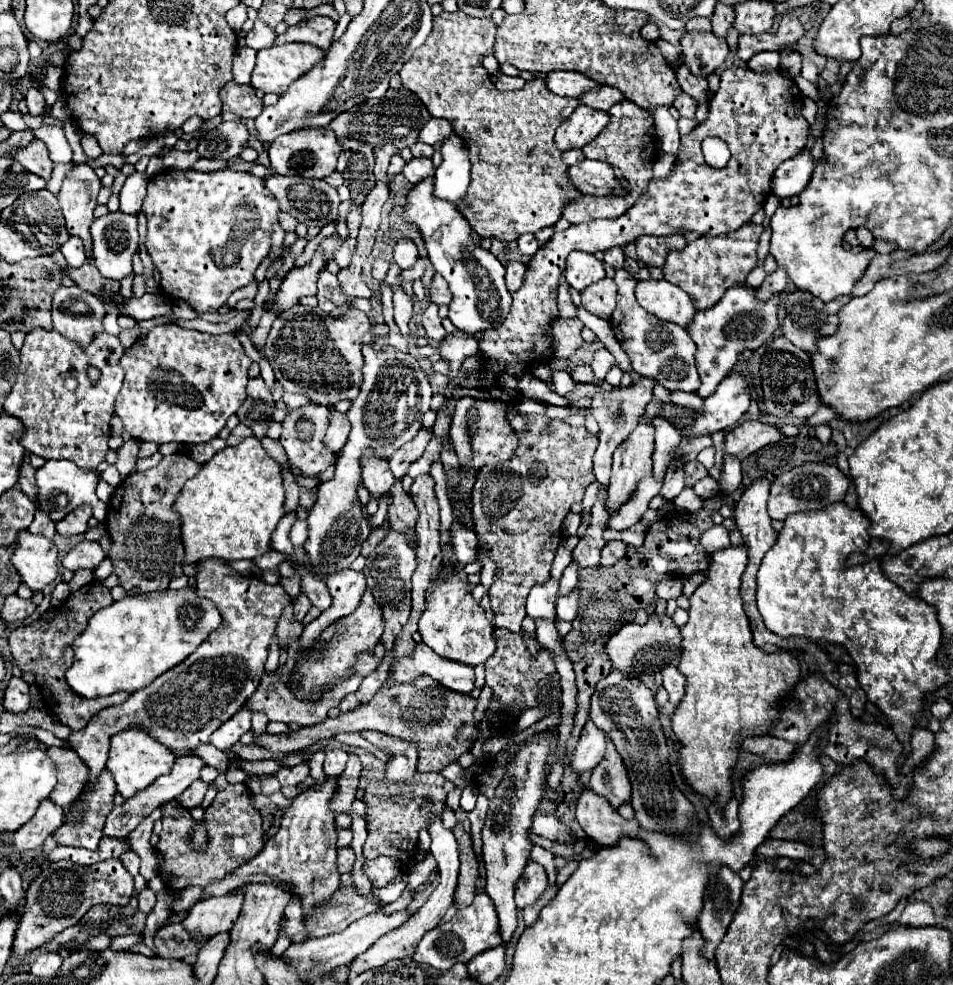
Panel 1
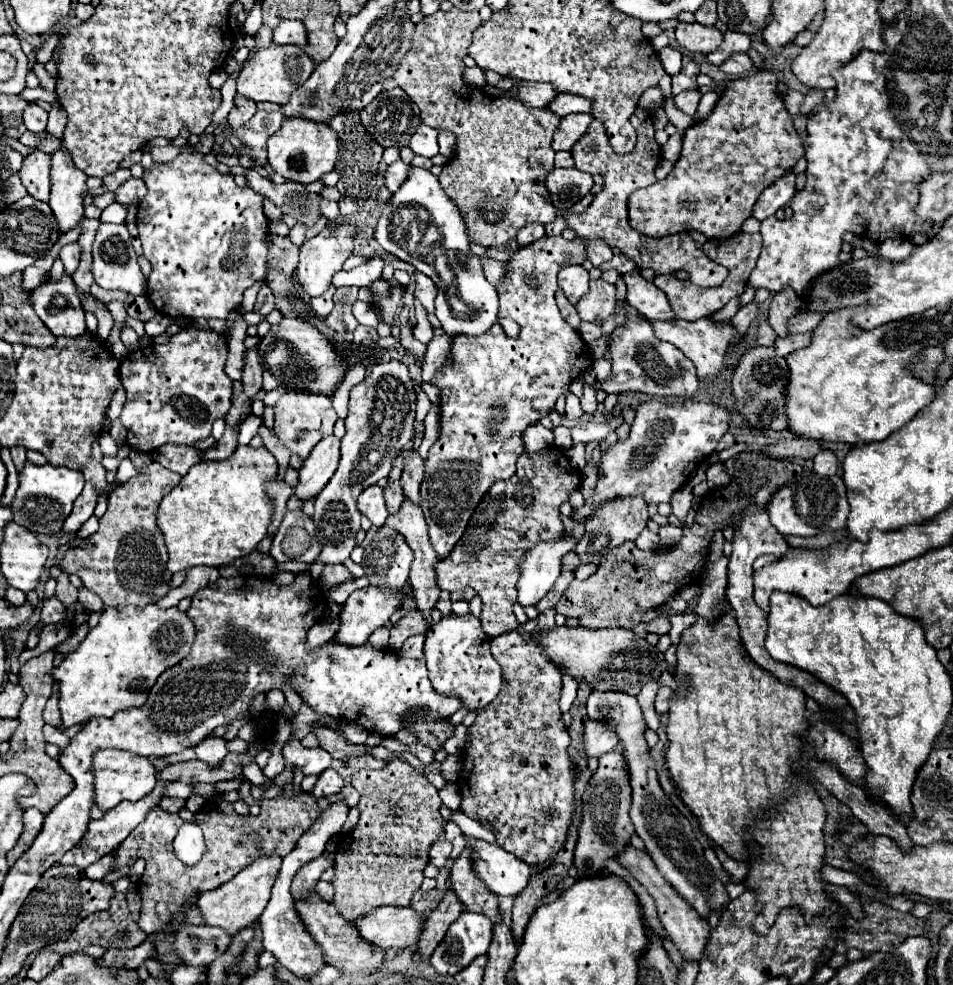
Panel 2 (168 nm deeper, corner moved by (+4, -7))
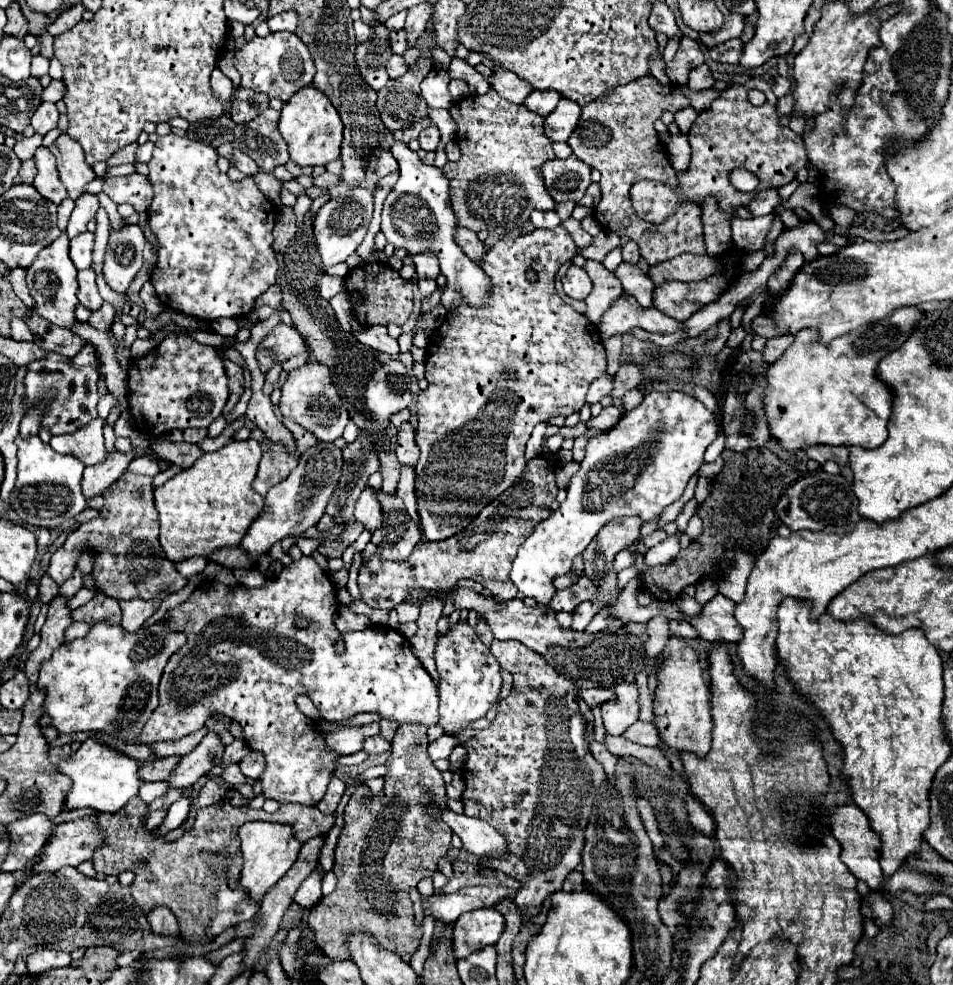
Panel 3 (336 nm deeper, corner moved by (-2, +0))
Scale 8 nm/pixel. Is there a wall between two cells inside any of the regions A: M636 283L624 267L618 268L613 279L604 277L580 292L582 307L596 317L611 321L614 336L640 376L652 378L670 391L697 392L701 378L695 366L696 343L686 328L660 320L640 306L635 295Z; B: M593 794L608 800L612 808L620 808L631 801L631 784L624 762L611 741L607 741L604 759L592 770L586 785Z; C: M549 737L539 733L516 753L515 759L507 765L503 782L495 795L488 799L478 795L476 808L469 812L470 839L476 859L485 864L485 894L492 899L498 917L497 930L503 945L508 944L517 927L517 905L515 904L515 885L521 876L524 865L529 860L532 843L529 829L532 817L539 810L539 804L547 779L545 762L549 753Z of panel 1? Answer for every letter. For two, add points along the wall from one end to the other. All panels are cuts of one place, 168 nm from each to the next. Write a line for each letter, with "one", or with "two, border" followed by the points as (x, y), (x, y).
A: two, border (613, 279), (617, 291), (616, 303), (610, 319)
B: one
C: two, border (489, 799), (488, 809), (481, 829), (483, 859)

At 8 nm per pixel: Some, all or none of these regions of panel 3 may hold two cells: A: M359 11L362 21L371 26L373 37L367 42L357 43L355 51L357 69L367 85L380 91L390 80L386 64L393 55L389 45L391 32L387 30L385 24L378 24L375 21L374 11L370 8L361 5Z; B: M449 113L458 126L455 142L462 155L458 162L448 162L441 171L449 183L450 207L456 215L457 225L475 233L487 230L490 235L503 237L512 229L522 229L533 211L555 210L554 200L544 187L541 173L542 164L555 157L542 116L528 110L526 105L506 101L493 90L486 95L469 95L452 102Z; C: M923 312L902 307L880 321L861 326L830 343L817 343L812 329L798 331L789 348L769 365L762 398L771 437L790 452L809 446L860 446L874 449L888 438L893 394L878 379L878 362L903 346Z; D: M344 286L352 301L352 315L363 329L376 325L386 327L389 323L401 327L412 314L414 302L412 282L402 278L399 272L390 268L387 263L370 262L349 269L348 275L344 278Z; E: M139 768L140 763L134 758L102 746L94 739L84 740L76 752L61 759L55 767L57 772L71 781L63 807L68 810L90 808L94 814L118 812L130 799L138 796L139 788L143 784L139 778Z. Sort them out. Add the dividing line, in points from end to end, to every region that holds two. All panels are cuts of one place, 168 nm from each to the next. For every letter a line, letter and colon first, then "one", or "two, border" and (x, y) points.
A: one
B: one
C: one
D: one
E: one

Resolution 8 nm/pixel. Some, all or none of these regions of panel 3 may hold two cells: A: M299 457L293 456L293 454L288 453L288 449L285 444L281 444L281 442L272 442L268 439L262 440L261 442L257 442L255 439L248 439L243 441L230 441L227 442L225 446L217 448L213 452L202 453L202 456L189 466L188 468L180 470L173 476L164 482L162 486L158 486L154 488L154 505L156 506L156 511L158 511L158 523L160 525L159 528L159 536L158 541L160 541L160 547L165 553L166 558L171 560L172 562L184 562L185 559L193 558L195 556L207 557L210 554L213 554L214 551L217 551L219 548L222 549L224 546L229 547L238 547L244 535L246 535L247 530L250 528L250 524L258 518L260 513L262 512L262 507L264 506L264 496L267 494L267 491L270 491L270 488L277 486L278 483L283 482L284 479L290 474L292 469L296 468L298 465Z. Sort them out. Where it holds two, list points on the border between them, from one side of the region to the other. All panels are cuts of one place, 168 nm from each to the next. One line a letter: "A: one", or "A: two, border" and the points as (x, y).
A: two, border (260, 442), (261, 457), (255, 476), (251, 481), (251, 487), (263, 497)

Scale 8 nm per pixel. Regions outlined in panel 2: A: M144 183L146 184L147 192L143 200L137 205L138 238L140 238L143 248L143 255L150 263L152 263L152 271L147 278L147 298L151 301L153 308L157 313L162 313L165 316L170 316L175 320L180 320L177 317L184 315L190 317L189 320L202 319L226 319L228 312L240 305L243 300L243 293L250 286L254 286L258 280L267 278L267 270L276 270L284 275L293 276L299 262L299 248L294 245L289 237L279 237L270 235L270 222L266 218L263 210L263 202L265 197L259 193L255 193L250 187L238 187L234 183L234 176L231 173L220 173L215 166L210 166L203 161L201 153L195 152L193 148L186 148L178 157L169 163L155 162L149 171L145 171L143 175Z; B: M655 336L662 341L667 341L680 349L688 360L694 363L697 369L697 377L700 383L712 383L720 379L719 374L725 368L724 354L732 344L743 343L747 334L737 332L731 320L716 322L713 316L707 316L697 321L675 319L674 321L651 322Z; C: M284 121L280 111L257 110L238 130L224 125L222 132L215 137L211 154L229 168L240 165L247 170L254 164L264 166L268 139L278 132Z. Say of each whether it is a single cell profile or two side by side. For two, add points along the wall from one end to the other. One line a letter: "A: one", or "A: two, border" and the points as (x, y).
A: two, border (270, 235), (266, 239), (266, 266), (268, 268)
B: one
C: one

